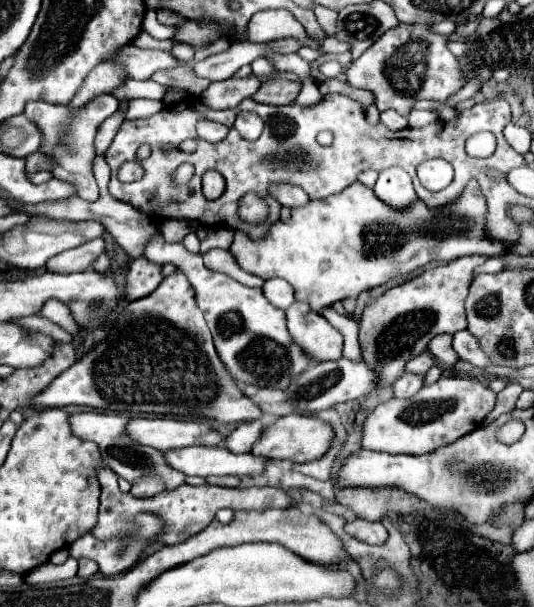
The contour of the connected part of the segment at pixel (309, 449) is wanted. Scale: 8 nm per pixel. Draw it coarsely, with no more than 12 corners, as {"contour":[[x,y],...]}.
{"contour":[[315,415],[271,423],[255,455],[307,463],[321,459],[335,433]]}

